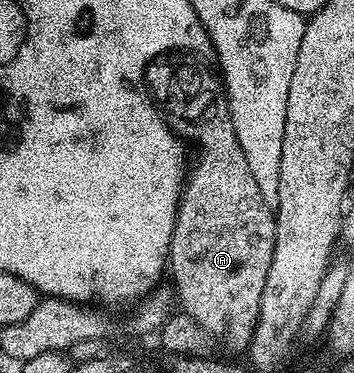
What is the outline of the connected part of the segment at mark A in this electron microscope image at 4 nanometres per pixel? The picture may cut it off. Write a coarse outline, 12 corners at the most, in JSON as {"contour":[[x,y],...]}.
{"contour":[[164,54],[144,79],[198,145],[168,278],[215,347],[245,351],[276,248],[201,57]]}

